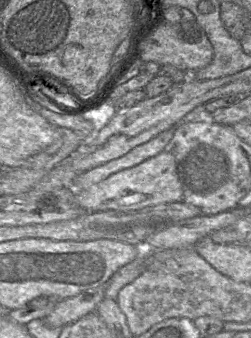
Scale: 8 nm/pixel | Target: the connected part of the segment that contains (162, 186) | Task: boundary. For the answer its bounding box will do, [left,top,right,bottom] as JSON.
[75,149,183,213]

